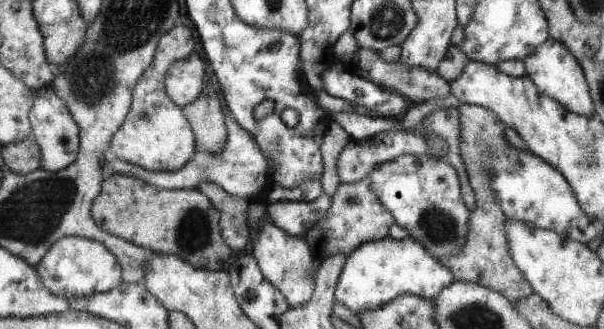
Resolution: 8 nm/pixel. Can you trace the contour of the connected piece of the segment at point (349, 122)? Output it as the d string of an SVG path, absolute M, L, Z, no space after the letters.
M356 112L355 114L335 114L332 121L339 124L353 139L363 140L372 137L377 132L390 131L391 129L402 130L398 120L390 120L382 117L369 117L367 113Z

